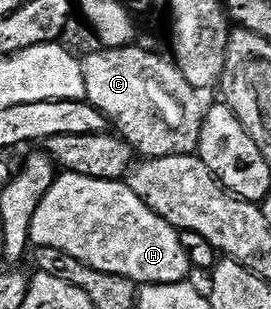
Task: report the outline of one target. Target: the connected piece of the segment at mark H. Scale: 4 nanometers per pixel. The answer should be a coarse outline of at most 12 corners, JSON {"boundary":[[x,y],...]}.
{"boundary":[[61,172],[32,245],[145,285],[188,281],[181,230],[123,181]]}

